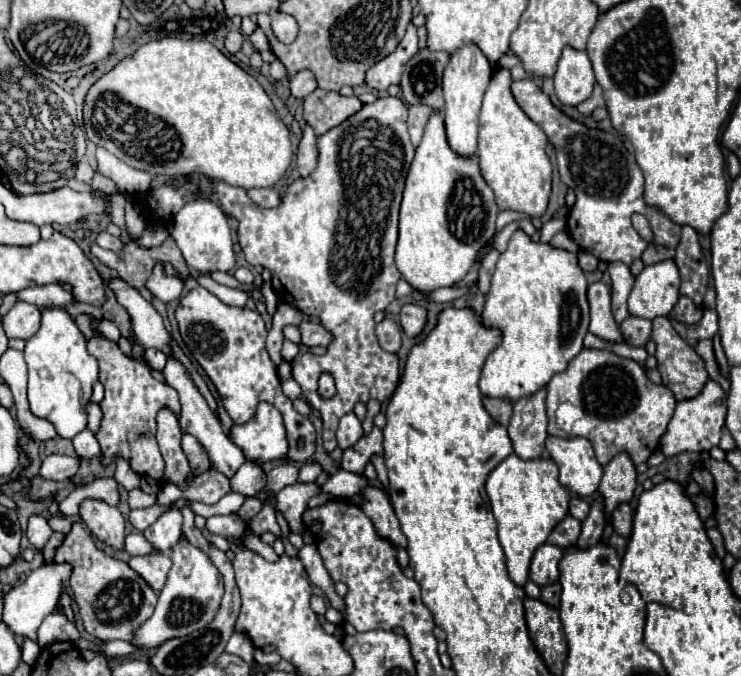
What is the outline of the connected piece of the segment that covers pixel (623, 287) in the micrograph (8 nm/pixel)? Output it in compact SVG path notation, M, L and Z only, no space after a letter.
M609 263L607 267L609 275L611 275L611 301L613 301L613 315L617 319L617 323L621 323L629 311L627 311L627 297L633 289L633 273L625 263Z

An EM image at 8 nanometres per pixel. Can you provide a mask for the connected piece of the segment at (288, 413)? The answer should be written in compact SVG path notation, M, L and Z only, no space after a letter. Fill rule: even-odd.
M195 287L185 297L181 297L175 317L179 321L179 331L181 331L185 345L189 347L193 357L207 371L209 379L217 387L223 407L227 409L229 417L237 425L243 425L255 417L257 405L261 401L275 405L281 411L283 423L287 429L287 441L289 441L287 459L295 463L309 461L316 450L315 427L309 421L309 417L303 417L293 409L291 399L285 397L281 391L281 379L277 375L277 367L271 363L265 351L267 329L265 329L265 321L261 319L261 315L245 307L243 309L229 307L223 301L219 301L213 293L209 293L207 289ZM299 437L305 439L303 449L297 447Z

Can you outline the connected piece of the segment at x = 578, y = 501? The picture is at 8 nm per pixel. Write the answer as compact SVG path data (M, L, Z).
M573 497L571 503L569 503L569 513L579 519L579 521L585 521L585 517L589 515L589 503L581 497Z

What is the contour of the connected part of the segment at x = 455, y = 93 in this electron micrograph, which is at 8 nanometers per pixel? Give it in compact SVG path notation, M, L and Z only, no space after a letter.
M469 43L457 53L451 53L449 65L443 73L443 95L445 95L445 129L447 129L447 141L453 151L459 155L475 155L477 153L477 119L479 109L483 101L483 93L489 85L489 79L493 75L493 67L489 59L477 49L477 45Z

